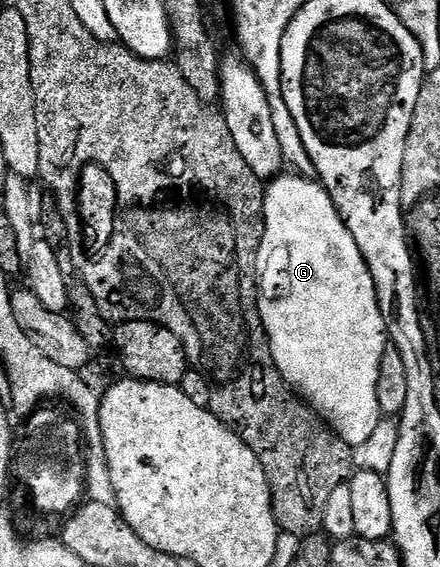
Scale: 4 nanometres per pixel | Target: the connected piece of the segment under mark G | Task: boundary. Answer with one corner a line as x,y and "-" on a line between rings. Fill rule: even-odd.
280,175
280,176
278,176
278,177
276,177
276,178
275,178
275,179
274,179
274,180
271,180
271,181
270,181
270,182
269,182
269,184
267,184
267,185
266,185
266,186
265,186
265,189
264,189
264,192
265,192
265,195
266,195
266,198
265,198
265,199
264,199
264,223
265,223
265,224
266,224
266,230
265,230
265,231
264,231
264,235
263,235
263,236
262,236
262,242
261,242
261,243
260,243
260,251
259,251
259,252
258,252
258,295
259,295
259,298
258,298
258,310
259,310
259,311
260,311
260,315
261,315
261,316
262,316
262,325
263,325
263,326
264,326
264,328
266,328
266,338
268,338
268,339
269,339
269,340
270,340
270,353
271,353
271,354
272,354
272,356
273,356
273,357
274,357
274,365
275,365
275,366
276,366
276,368
278,368
278,369
279,369
279,371
280,371
280,372
282,372
282,378
284,378
284,379
285,379
285,380
286,380
286,384
287,384
287,385
289,385
289,386
290,386
290,388
291,388
291,389
293,389
293,390
295,390
295,391
297,391
297,392
298,392
298,393
299,393
299,394
300,394
300,396
301,396
301,398
302,398
302,400
303,400
303,401
305,401
305,402
306,402
306,404
307,404
307,405
309,405
309,406
310,406
310,408
311,408
311,409
313,409
313,410
314,410
314,412
315,412
315,413
317,413
317,414
318,414
318,416
319,416
319,417
321,417
321,418
322,418
322,420
323,420
323,421
325,421
325,422
326,422
326,424
327,424
327,425
329,425
329,426
330,426
330,428
331,428
331,429
333,429
333,431
334,431
334,433
335,433
335,434
336,434
336,435
337,435
337,436
338,436
338,437
339,437
339,438
340,438
340,439
344,439
344,443
345,443
345,444
346,444
346,445
349,445
349,446
351,446
351,447
353,447
353,446
356,446
356,445
360,445
360,444
362,444
362,443
364,443
364,441
365,441
365,440
366,440
366,439
369,439
369,438
371,438
371,436
372,436
372,431
375,431
375,430
376,430
376,427
377,427
377,425
378,425
378,423
379,423
379,422
380,422
380,415
378,415
378,412
380,412
380,406
379,406
379,404
378,404
378,396
377,396
377,395
376,395
376,383
377,383
377,382
378,382
378,380
379,380
379,379
380,379
380,363
381,363
381,362
382,362
382,356
383,356
383,355
384,355
384,351
385,351
385,350
386,350
386,348
388,348
388,334
387,334
387,331
386,331
386,324
385,324
385,323
384,323
384,319
383,319
383,318
382,318
382,316
381,316
381,315
380,315
380,311
379,311
379,310
378,310
378,306
377,306
377,304
375,304
375,302
374,302
374,301
373,301
373,300
370,300
370,299
374,299
374,298
376,298
376,287
375,287
375,286
374,286
374,280
373,280
373,279
372,279
372,275
371,275
371,274
370,274
370,272
369,272
369,271
368,271
368,267
367,267
367,266
366,266
366,264
365,264
365,263
364,263
364,255
360,255
360,247
356,247
356,239
352,239
352,235
351,235
351,234
350,234
350,232
349,232
349,231
348,231
348,227
347,227
347,226
346,226
346,224
344,224
344,222
343,222
343,221
342,221
342,217
341,217
341,216
340,216
340,215
339,215
339,213
338,213
338,209
337,209
337,208
336,208
336,207
335,207
335,206
334,206
334,204
333,204
333,203
332,203
332,199
331,199
331,198
330,198
330,197
329,197
329,195
328,195
328,194
327,194
327,193
326,193
326,190
325,190
325,189
323,189
323,188
322,188
322,186
321,186
321,184
319,184
319,182
318,182
318,181
317,181
317,180
314,180
314,179
311,179
311,181
309,181
309,179
308,179
308,178
306,178
306,177
286,177
286,176
287,176
287,175
-
342,297
368,297
368,299
369,299
369,300
370,300
370,301
350,301
350,302
348,302
348,303
347,303
347,305
346,305
346,306
344,306
344,307
343,307
343,309
342,309

